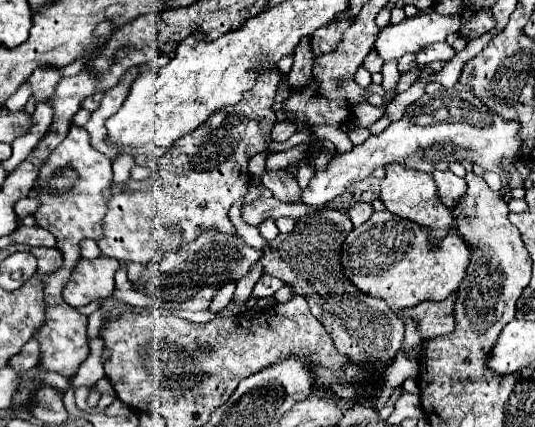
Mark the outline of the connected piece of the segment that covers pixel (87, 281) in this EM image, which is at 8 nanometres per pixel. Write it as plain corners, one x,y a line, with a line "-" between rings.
100,255
94,261
80,259
68,285
64,287
64,301
72,307
88,305
96,299
106,299
114,293
114,273
120,261

